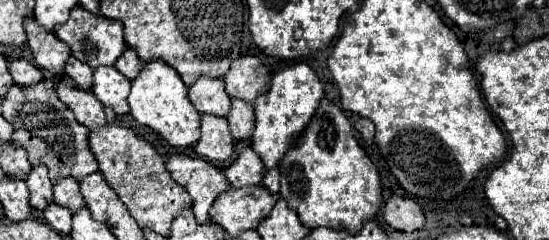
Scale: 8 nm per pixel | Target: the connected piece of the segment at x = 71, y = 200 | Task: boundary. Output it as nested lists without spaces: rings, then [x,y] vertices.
[[[62,178],[58,184],[54,184],[54,202],[62,208],[68,208],[72,214],[84,208],[84,198],[80,194],[78,182],[72,178]]]

